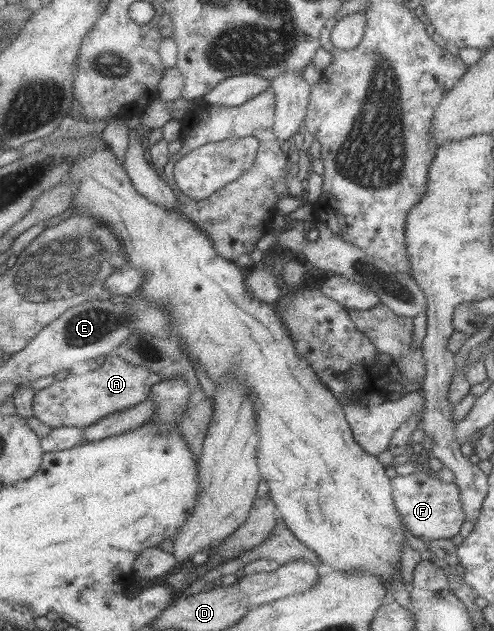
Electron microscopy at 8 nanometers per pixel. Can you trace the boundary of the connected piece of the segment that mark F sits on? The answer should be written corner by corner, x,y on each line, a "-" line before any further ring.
424,467
405,476
391,478
391,487
394,506
405,529
426,543
436,539
451,539
465,522
458,485
433,477
424,471

